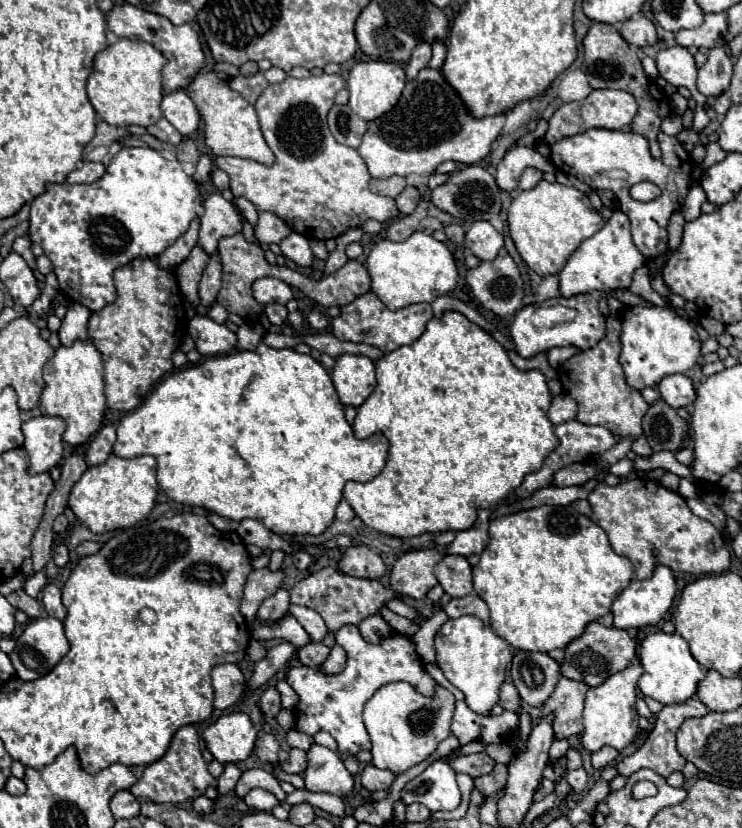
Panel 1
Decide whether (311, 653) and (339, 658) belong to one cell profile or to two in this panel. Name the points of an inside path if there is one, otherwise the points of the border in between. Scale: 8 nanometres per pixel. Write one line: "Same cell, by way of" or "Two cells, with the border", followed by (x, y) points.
Two cells, with the border (321, 668), (321, 665), (325, 663), (327, 657), (329, 657), (330, 655), (331, 645)

